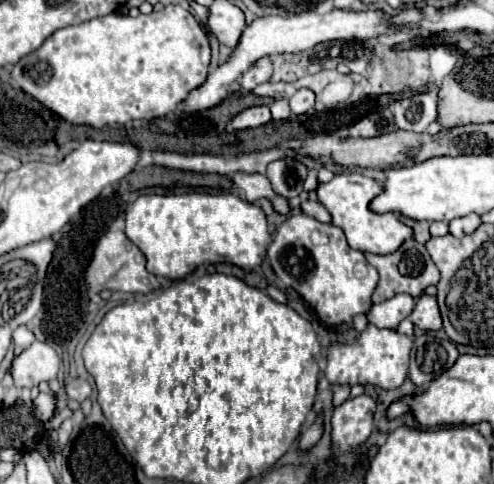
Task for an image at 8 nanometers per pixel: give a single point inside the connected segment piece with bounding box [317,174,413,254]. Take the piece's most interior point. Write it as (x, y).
(347, 197)

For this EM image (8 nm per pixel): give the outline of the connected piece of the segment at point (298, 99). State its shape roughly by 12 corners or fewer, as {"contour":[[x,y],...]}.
{"contour":[[299,88],[291,96],[296,116],[315,113],[315,92]]}

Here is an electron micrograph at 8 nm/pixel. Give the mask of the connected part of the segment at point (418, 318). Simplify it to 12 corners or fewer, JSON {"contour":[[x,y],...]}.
{"contour":[[421,294],[409,320],[423,330],[439,330],[437,298]]}

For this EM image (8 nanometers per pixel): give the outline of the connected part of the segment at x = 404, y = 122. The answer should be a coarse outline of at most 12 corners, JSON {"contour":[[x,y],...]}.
{"contour":[[429,92],[391,104],[401,130],[425,132],[437,120]]}

